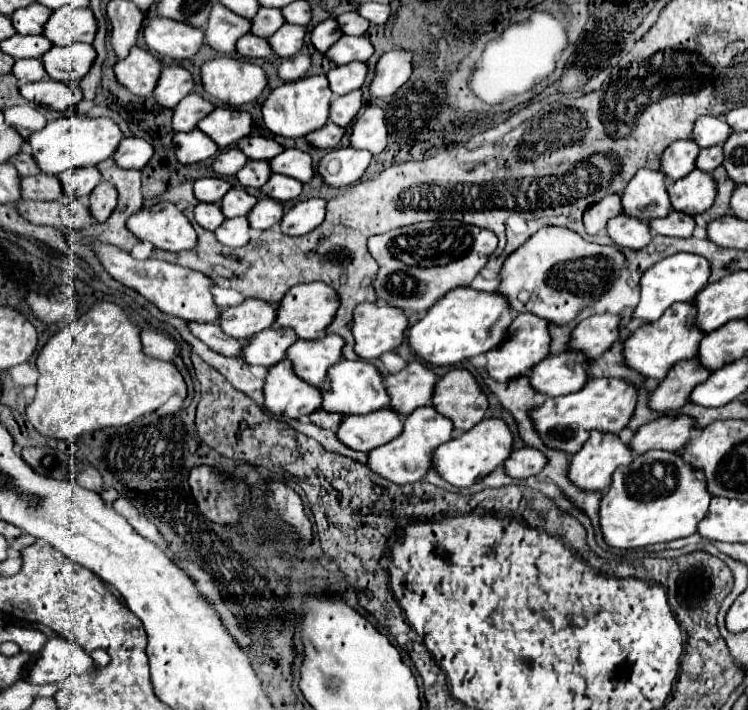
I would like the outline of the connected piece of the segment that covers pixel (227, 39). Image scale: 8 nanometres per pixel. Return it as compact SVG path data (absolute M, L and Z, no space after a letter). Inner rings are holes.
M220 2L214 4L206 24L206 44L210 44L220 54L236 54L236 42L252 28L252 20L242 18L222 6Z

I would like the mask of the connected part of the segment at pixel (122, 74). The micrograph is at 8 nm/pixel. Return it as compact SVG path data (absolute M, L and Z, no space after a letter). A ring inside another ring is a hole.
M134 46L128 58L116 62L114 72L120 84L124 84L132 94L150 98L154 94L162 68L162 62L156 56L152 56L150 50Z

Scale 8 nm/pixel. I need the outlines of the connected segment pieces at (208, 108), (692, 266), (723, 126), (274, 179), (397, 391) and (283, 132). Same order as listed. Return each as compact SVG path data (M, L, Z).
M192 92L180 104L174 108L174 118L172 118L172 128L176 132L190 132L198 126L202 118L206 118L214 110L214 104L204 100L200 94Z
M678 252L674 256L660 260L650 270L646 270L640 280L640 302L634 310L634 318L642 318L644 322L658 320L666 312L666 308L670 308L674 302L694 300L698 290L702 290L708 284L708 278L710 278L710 262L704 256Z
M700 116L694 124L692 138L698 142L700 148L710 148L716 144L724 144L730 132L732 128L728 126L726 120L718 116Z
M272 174L266 186L262 186L260 190L264 196L276 198L278 202L286 202L286 200L294 200L300 196L302 182L298 182L296 178L284 176L284 174Z
M410 362L402 372L386 376L386 390L390 390L390 408L400 414L412 414L416 408L430 404L434 396L436 374L424 362Z
M324 74L300 78L298 82L284 82L278 88L274 88L270 96L264 100L264 124L272 134L288 138L306 136L328 122L330 100L332 100L332 90Z

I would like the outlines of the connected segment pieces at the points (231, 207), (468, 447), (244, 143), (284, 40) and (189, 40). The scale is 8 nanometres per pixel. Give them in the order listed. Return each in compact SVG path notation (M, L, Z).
M232 188L224 198L222 198L222 212L226 218L236 218L236 216L246 216L258 200L250 196L244 188Z
M486 418L486 420L478 422L474 428L462 432L460 436L452 438L450 442L442 444L434 452L432 468L438 470L440 476L444 480L448 480L450 484L454 484L458 488L468 488L468 486L480 482L490 472L494 472L498 466L502 466L510 458L512 444L514 444L514 436L512 436L508 424L502 418Z
M246 136L238 142L238 148L250 160L272 160L284 150L284 146L280 146L274 138L266 138L266 136Z
M284 24L268 40L270 40L270 46L272 46L272 50L274 50L276 56L280 56L280 58L292 58L304 46L304 36L306 36L306 28L304 26Z
M152 18L144 28L144 40L156 54L184 60L202 48L204 30L170 18Z

